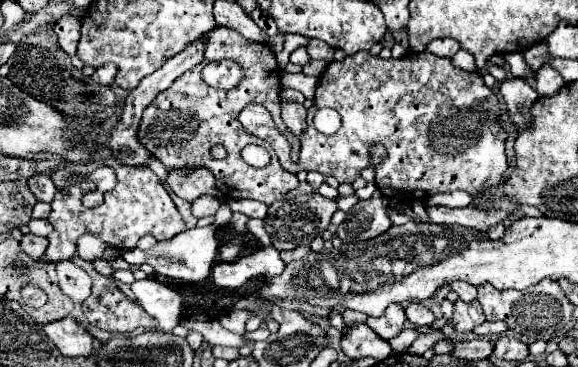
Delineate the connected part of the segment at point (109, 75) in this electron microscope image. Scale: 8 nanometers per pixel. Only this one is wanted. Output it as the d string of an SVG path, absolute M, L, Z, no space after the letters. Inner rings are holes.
M107 63L107 65L97 67L95 73L91 75L91 79L95 79L95 81L101 83L101 85L111 85L113 79L115 79L115 73L117 73L117 67L111 65L111 63Z

